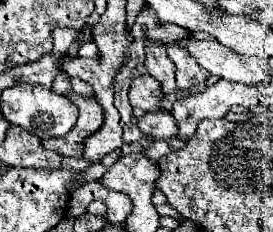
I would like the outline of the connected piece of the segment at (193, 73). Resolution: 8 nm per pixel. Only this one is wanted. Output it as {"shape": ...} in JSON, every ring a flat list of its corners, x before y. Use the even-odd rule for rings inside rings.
{"shape":[[174,42,166,44,166,52,170,60,176,64,176,86,180,90,192,90,194,86,206,84,210,72,204,72,204,68,200,68,196,60,188,56,188,52,184,52,182,48,176,48]]}

